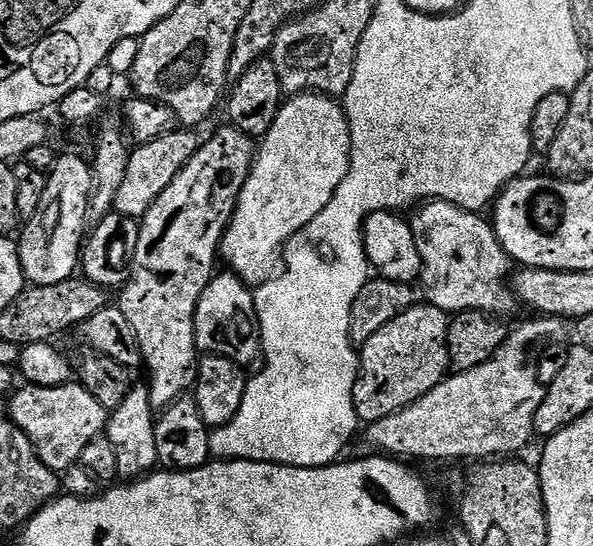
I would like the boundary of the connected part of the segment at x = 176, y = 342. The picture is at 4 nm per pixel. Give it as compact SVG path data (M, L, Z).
M231 123L225 126L201 144L194 159L182 167L174 183L146 211L136 241L134 237L130 280L118 293L118 307L130 319L134 335L138 335L142 363L148 367L148 398L157 411L181 400L200 374L202 354L196 347L194 331L198 299L213 279L224 232L236 213L240 192L246 187L258 154L253 138Z

